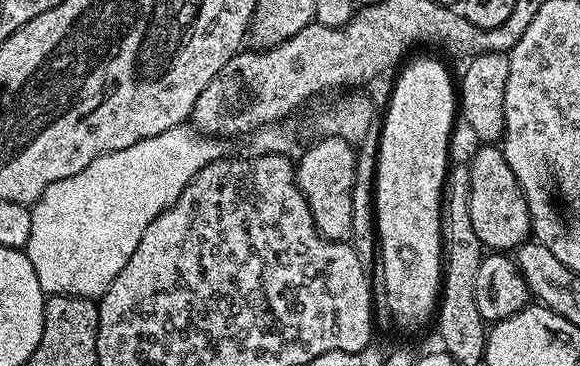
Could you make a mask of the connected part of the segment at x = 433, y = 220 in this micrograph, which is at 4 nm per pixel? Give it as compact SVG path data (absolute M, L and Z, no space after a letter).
M415 59L409 63L394 76L395 88L391 91L383 132L379 135L379 164L375 167L375 223L379 226L379 259L383 262L383 295L387 298L387 307L397 326L415 331L430 319L432 322L441 298L443 242L439 216L449 170L447 150L451 147L451 126L455 119L457 123L457 83L454 78L451 80L446 65L439 59Z

